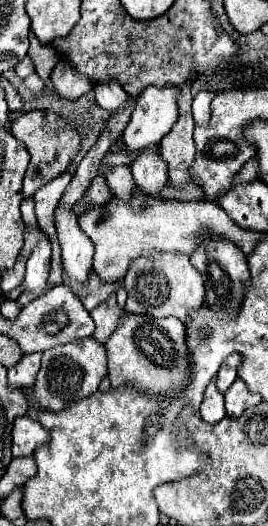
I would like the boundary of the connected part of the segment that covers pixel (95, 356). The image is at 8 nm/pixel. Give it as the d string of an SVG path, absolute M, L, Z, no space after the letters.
M83 338L75 340L57 348L49 348L43 352L41 358L41 370L35 378L31 400L43 410L59 412L69 402L81 400L89 394L93 394L99 386L99 382L107 374L107 358L105 358L105 346L99 344L95 338Z

